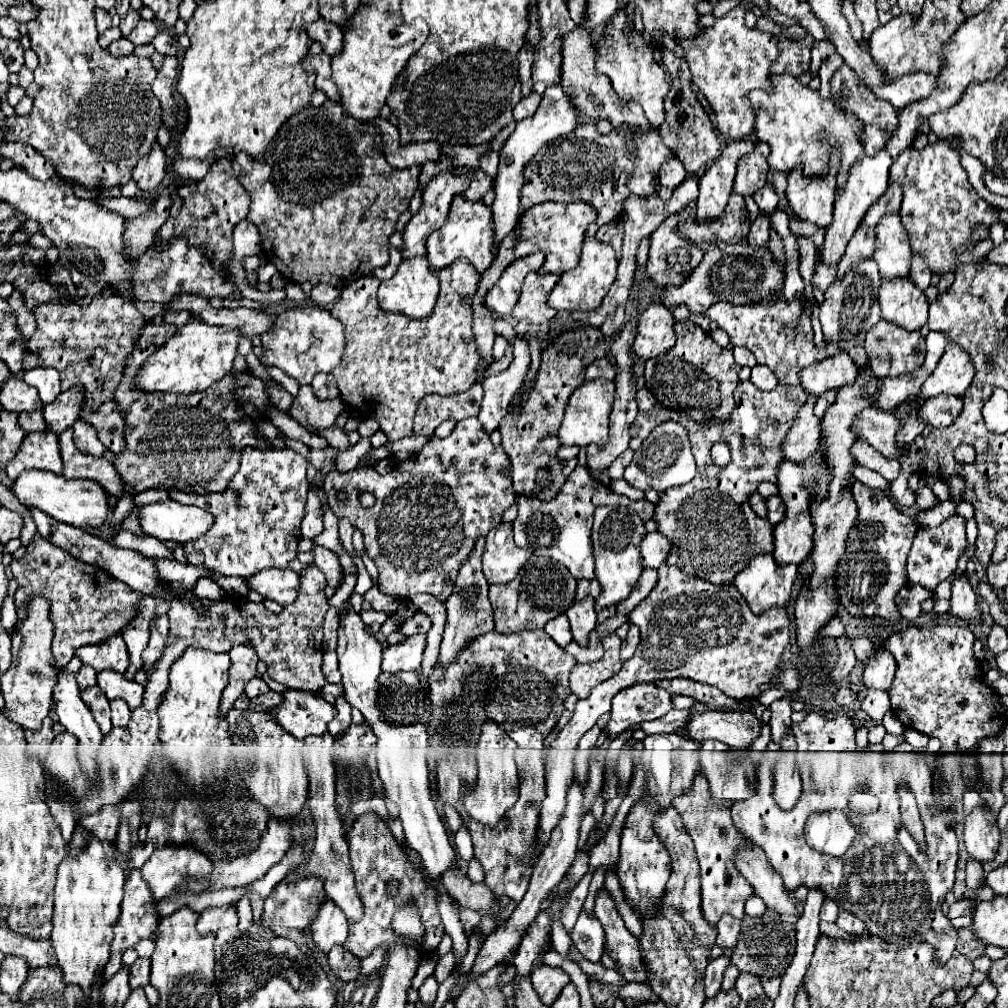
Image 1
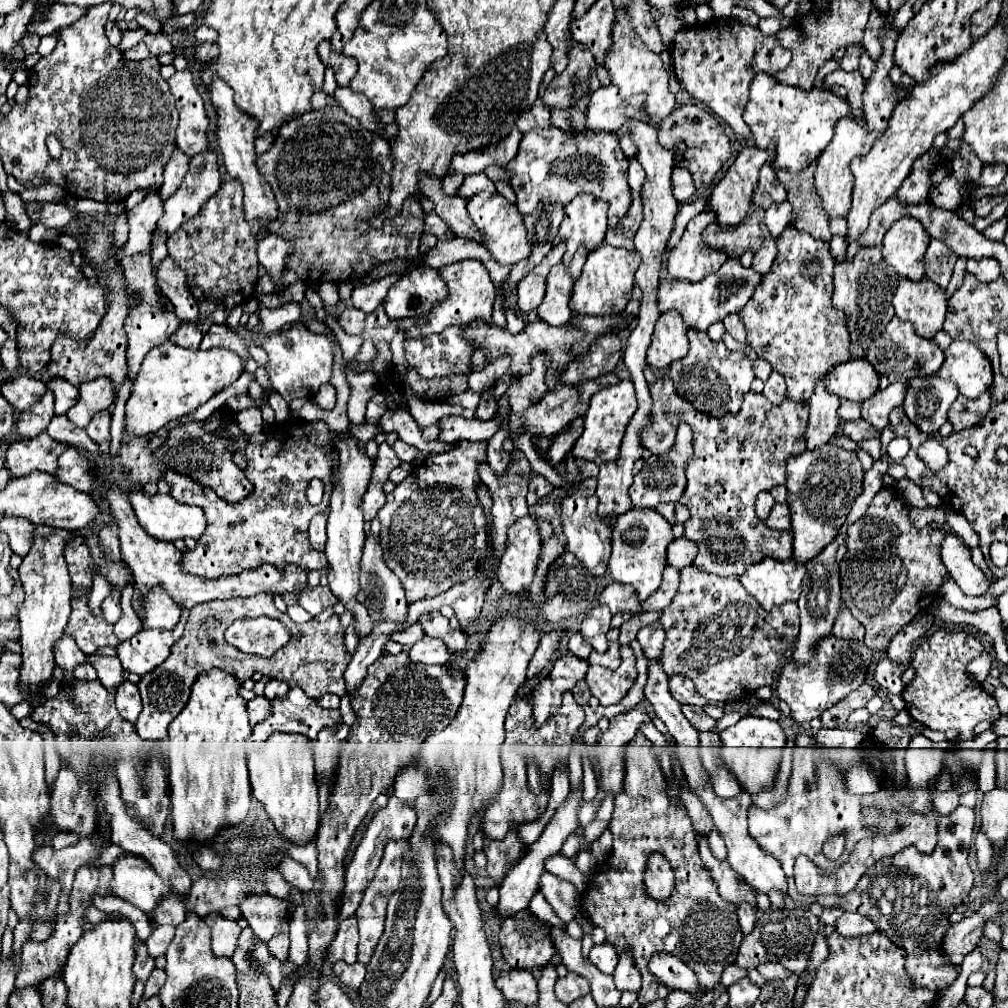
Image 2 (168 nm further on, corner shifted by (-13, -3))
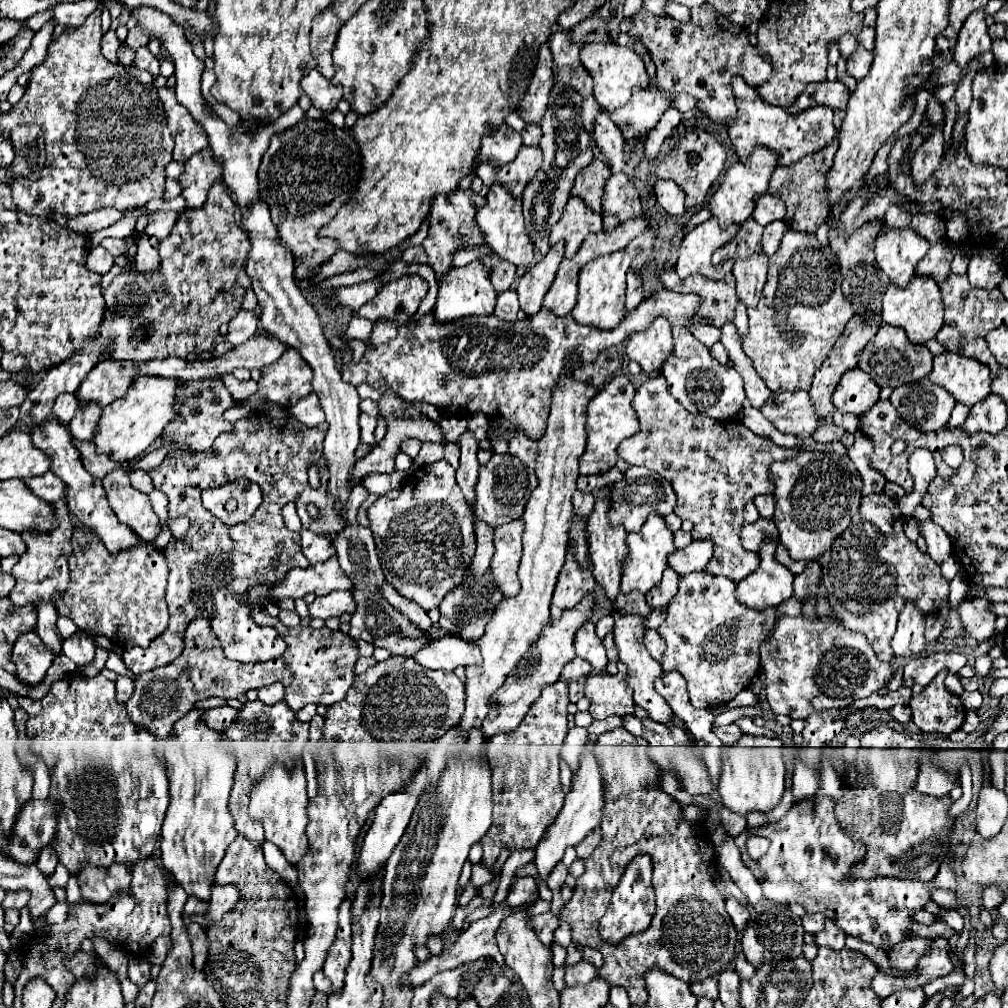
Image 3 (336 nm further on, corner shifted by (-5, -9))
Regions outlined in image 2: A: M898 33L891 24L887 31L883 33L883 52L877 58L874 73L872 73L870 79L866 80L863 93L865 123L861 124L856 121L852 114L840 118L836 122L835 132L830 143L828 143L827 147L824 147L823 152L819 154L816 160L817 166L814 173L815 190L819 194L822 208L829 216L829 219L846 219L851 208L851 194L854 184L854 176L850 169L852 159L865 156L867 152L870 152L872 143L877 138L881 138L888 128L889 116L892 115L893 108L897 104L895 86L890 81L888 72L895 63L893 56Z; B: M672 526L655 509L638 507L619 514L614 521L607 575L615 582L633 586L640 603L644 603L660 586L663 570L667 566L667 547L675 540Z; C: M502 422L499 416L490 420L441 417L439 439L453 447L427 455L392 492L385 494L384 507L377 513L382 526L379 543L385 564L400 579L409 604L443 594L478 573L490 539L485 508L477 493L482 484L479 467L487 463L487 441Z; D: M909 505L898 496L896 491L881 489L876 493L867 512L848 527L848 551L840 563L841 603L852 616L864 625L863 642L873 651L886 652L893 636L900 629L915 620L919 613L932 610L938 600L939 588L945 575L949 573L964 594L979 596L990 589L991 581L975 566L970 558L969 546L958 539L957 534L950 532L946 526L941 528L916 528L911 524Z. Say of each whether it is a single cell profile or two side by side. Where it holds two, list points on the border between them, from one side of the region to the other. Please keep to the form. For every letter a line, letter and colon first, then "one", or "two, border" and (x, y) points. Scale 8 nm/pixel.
A: one
B: one
C: two, border (486, 442), (465, 438), (454, 444)
D: two, border (949, 531), (940, 544), (940, 558), (947, 572)

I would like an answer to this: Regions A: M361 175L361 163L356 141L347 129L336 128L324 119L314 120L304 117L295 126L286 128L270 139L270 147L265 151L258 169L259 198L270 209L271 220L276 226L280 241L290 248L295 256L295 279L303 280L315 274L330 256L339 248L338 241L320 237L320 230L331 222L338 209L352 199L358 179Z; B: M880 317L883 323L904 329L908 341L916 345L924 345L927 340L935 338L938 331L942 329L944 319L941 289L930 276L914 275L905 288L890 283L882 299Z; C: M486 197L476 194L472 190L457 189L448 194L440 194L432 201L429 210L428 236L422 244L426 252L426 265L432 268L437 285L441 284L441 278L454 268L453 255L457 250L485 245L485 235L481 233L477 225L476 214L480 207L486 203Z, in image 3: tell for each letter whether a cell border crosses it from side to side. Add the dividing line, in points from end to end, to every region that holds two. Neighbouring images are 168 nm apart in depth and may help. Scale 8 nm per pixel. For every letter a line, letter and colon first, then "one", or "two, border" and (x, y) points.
A: one
B: one
C: one

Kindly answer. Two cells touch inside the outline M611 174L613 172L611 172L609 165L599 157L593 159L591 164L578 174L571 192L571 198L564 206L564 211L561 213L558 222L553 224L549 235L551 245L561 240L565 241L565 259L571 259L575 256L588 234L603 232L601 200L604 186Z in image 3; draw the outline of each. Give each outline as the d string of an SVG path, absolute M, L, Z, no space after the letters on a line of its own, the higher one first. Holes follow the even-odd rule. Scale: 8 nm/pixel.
M593 159L591 164L578 174L571 195L579 196L596 213L602 213L602 193L611 174L613 172L604 159Z
M571 195L549 235L551 245L565 241L565 259L571 259L590 233L603 232L603 215L587 206L585 200Z

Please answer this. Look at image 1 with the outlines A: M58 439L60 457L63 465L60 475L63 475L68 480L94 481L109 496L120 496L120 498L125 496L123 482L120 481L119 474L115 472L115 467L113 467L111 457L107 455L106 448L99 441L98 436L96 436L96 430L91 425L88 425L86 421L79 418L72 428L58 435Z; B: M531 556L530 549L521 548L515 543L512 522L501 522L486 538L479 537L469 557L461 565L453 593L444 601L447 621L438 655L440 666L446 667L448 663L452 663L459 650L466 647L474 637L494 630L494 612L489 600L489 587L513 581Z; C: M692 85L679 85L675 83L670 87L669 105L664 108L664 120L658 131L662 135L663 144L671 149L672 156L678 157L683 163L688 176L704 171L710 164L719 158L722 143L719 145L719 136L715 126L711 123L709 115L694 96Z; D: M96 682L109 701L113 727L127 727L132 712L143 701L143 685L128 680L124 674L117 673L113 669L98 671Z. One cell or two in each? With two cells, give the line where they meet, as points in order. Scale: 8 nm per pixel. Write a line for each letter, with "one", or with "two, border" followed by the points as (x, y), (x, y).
A: two, border (72, 428), (74, 444), (81, 451), (91, 455), (106, 455)
B: two, border (486, 538), (481, 557), (481, 569), (484, 578), (490, 584)
C: one
D: two, border (109, 701), (112, 699), (122, 699), (132, 711)

